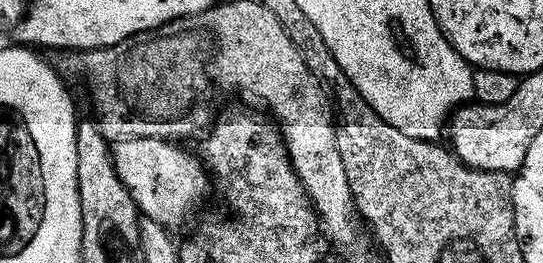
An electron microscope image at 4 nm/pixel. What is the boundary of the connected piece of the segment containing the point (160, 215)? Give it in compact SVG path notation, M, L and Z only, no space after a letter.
M163 137L122 139L111 146L114 171L122 179L122 187L130 191L136 208L143 216L162 223L169 231L177 231L196 213L210 189L210 174L195 152L179 149L179 144Z

